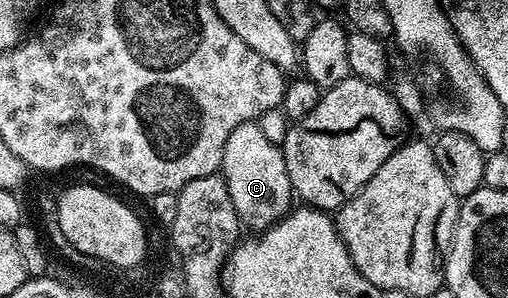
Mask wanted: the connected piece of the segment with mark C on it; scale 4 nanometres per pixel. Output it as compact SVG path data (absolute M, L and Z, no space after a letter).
M253 121L241 123L241 127L237 127L237 131L233 131L233 135L229 135L229 139L225 139L221 172L225 179L225 187L229 187L229 199L233 199L233 207L237 211L240 222L246 228L248 225L251 231L269 229L291 212L293 194L289 183L289 171L285 171L282 148L269 143L269 139L265 139L265 135L261 132L261 127L258 123Z

